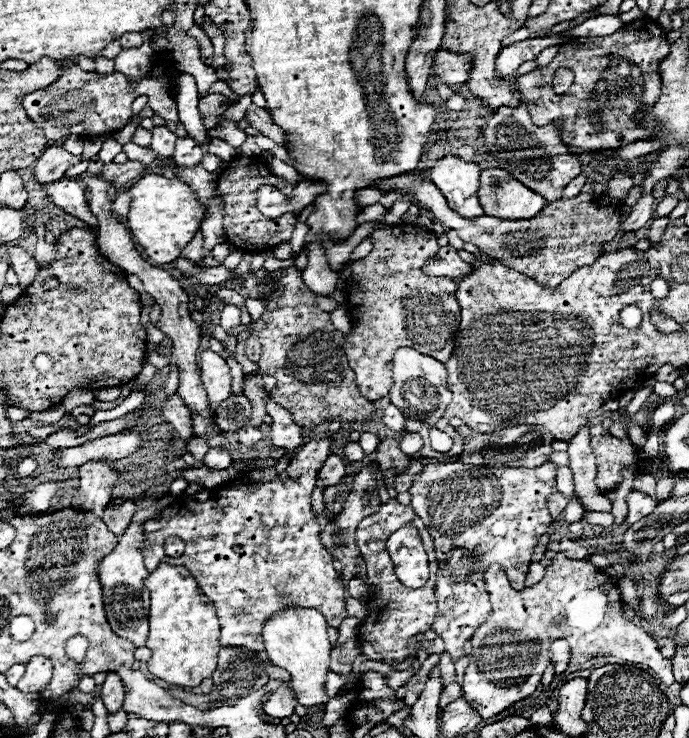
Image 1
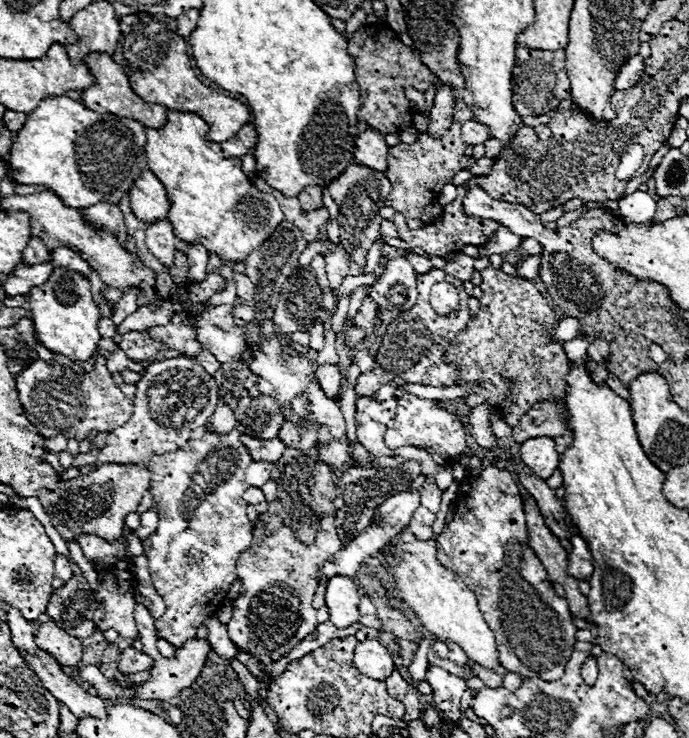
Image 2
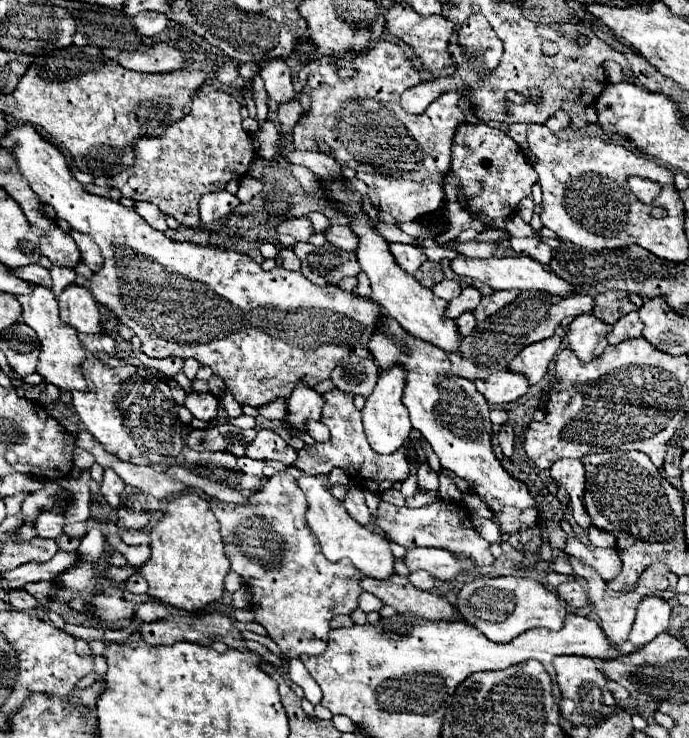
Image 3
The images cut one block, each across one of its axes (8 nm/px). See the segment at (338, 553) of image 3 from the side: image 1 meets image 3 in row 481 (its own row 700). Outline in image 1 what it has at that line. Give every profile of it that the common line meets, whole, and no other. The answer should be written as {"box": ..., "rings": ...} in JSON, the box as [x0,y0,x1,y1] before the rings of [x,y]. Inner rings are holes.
{"box":[262,608,330,706],"rings":[[[282,608],[272,618],[268,618],[262,626],[264,648],[272,664],[284,668],[292,676],[292,688],[302,706],[318,706],[326,704],[328,696],[324,690],[326,674],[330,672],[330,640],[328,640],[328,624],[324,616],[314,608]]]}

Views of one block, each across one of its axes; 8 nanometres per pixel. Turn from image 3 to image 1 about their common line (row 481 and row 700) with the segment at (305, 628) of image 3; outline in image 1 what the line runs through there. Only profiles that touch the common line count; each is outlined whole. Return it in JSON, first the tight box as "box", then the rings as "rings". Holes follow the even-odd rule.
{"box":[264,688,296,718],"rings":[[[278,688],[270,694],[270,698],[264,702],[264,712],[272,718],[286,718],[296,708],[296,696],[288,688]]]}

